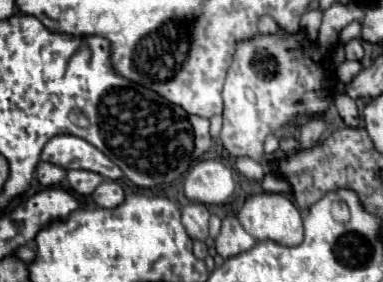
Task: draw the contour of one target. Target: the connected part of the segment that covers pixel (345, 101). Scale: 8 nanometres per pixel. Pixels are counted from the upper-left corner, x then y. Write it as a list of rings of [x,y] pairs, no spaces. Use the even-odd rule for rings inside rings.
[[[345,93],[340,94],[335,99],[335,106],[344,122],[348,126],[355,123],[353,118],[360,118],[360,114],[355,100],[347,96]]]

